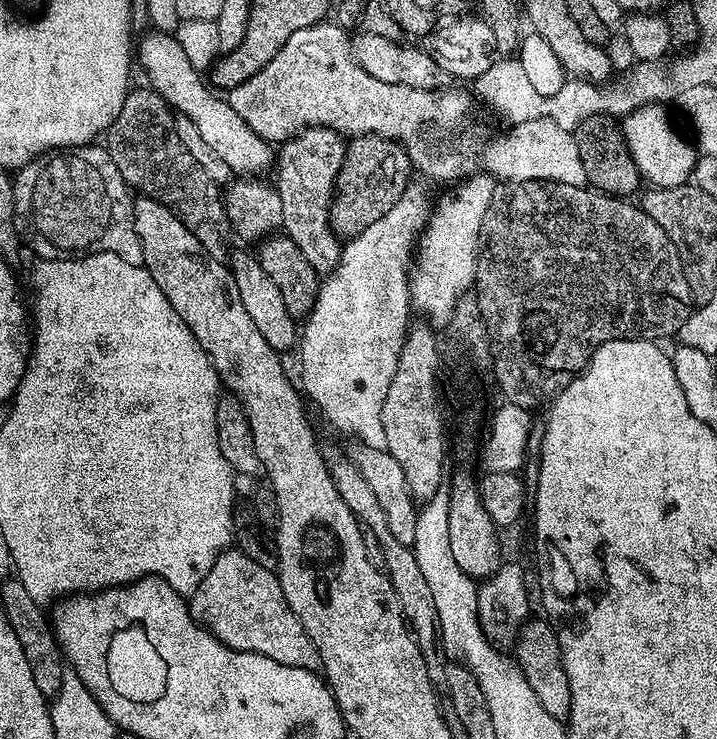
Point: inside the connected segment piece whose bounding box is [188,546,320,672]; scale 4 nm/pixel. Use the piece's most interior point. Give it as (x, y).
(240, 603)

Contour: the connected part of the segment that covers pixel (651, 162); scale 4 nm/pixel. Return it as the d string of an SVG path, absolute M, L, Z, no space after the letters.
M657 102L637 107L623 117L622 127L641 177L654 188L677 188L693 179L698 148L689 137L688 141L676 129L675 122L668 117L668 112L663 106L663 103Z

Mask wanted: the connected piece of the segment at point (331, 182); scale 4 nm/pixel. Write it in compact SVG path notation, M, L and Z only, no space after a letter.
M306 128L283 141L274 160L274 183L282 198L283 231L306 254L317 274L331 274L340 262L342 240L332 226L332 201L345 151L345 137L333 128Z

